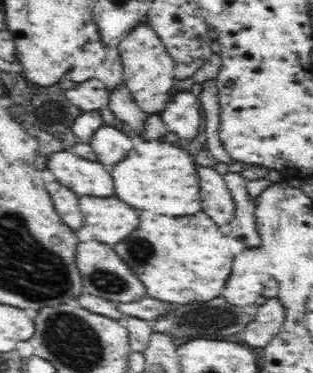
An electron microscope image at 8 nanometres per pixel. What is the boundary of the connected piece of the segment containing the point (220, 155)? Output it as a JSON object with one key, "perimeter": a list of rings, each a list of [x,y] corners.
{"perimeter":[[[213,78],[201,83],[202,89],[198,94],[201,107],[206,113],[206,144],[208,149],[218,162],[227,164],[234,163],[235,160],[225,150],[221,150],[221,142],[217,142],[217,86],[213,86]]]}

